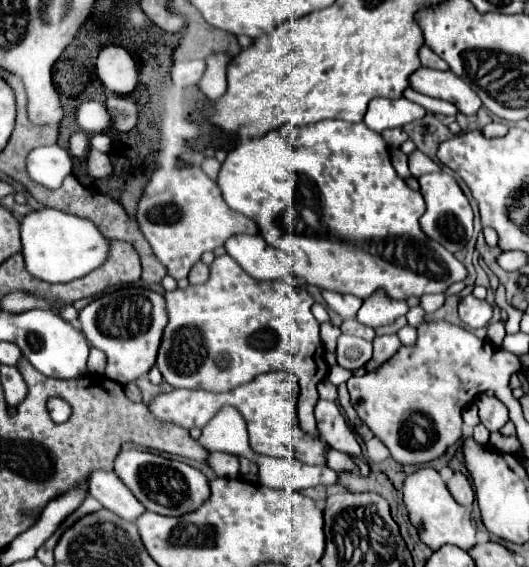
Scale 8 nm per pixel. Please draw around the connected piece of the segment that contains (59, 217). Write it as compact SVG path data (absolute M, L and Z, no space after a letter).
M53 208L37 210L23 218L21 242L27 270L45 282L71 282L87 276L109 256L109 238L105 238L91 220Z

